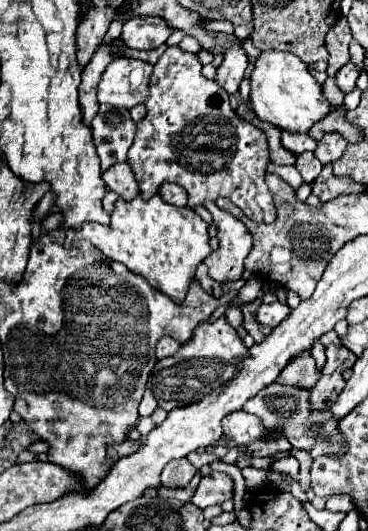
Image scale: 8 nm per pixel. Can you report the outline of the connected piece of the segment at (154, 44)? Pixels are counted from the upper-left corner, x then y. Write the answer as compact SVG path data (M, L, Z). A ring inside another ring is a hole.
M131 18L123 24L121 32L123 44L133 50L159 48L169 36L171 30L167 30L167 24L159 22L159 18Z

